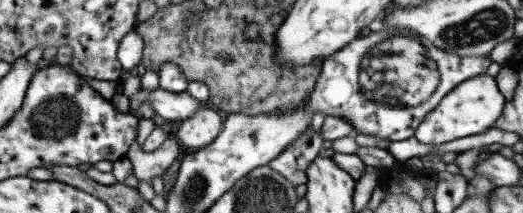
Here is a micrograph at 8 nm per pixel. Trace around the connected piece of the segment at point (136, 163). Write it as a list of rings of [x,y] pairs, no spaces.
[[[172,134],[153,152],[144,152],[136,141],[132,141],[125,154],[130,162],[131,171],[138,181],[149,182],[152,177],[160,176],[173,164],[178,156],[179,142]]]

